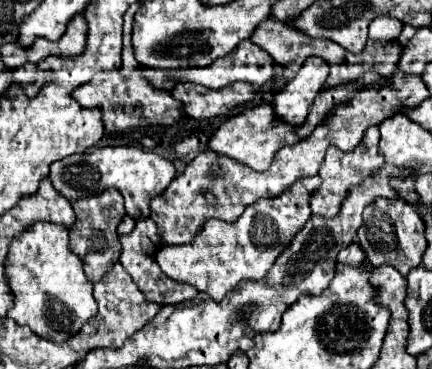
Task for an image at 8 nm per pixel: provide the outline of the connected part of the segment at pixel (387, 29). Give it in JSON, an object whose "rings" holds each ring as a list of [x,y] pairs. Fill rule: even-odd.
{"rings":[[[379,16],[369,26],[369,38],[371,40],[395,40],[401,34],[403,24],[399,20],[393,20],[389,16]]]}

